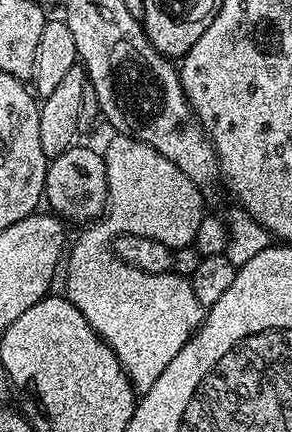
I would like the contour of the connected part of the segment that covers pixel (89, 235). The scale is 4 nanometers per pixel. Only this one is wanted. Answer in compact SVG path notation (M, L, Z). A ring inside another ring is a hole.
M114 134L112 138L103 147L109 190L105 213L88 224L74 243L72 240L63 271L63 294L119 357L134 388L144 393L159 381L159 373L171 365L175 353L197 334L206 308L195 301L195 293L183 285L180 274L156 275L135 269L113 254L113 241L118 235L142 235L170 245L192 244L207 207L202 188L196 187L183 169L167 161L163 153L129 135Z

